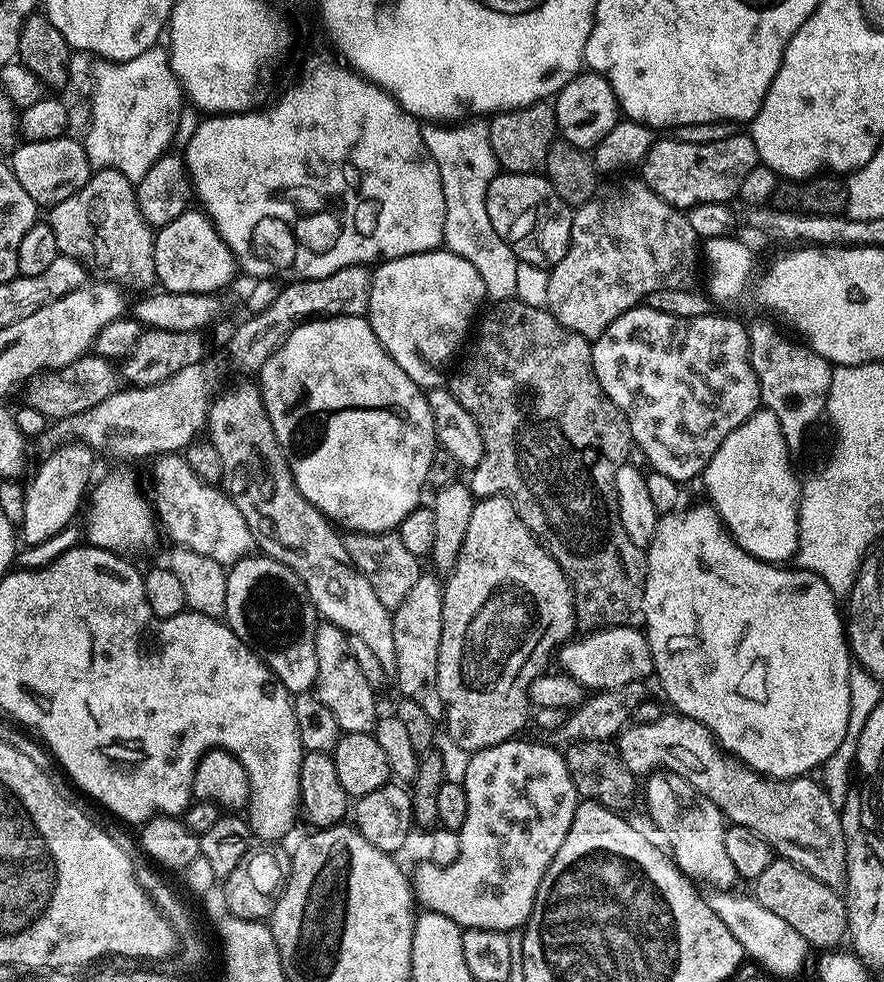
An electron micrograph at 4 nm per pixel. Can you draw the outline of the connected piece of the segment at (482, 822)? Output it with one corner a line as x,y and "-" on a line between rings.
513,738
467,757
462,783
468,809
466,822
459,831
462,850
450,866
440,868
434,863
423,862
410,872
415,903
421,909
445,915
462,929
481,928
506,933
514,928
523,929
532,913
538,886
550,862
554,862
558,846
566,842
566,834
570,834
574,822
578,795
565,753
560,748
524,739

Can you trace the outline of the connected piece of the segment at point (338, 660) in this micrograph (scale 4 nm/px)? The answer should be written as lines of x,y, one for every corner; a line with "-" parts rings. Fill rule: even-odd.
327,622
317,623
314,650
318,654
318,674
314,691
317,698
330,706
330,714
338,718
341,733
372,732
378,719
378,692
370,686
370,682
366,682
366,674
362,674
352,653
352,642
348,633

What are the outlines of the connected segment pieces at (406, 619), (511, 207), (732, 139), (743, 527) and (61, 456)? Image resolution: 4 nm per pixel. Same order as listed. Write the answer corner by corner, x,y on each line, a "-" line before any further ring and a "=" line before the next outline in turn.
421,574
410,594
406,594
402,606
392,612
396,659
394,679
403,699
418,702
418,706
422,706
432,720
440,722
444,719
444,703
442,694
438,694
438,646
442,646
444,584
439,575
431,575
=
501,171
486,190
486,214
490,214
490,226
498,230
520,262
547,269
566,254
573,209
556,193
547,176
=
751,135
744,136
724,136
721,140
716,140
713,144
691,144
688,140
662,140
657,139
642,163
642,179
645,184
654,190
668,204
673,204
675,208
687,210
696,204
706,202
732,202
739,197
740,187
746,174
754,170
760,163
760,149
754,146
=
761,407
742,426
738,426
728,435
726,442
715,452
714,458
702,473
702,481
710,497
709,501
732,534
732,539
742,550
749,552
756,560
765,560
767,564
777,566
791,561
798,546
798,518
800,517
801,481
796,481
796,472
792,469
790,449
778,418
771,410
=
79,440
61,443
60,448
50,455
40,466
31,484
25,485
26,498
23,522
20,525
20,538
25,545
38,545
69,527
72,518
79,513
86,491
94,475
96,453
88,444

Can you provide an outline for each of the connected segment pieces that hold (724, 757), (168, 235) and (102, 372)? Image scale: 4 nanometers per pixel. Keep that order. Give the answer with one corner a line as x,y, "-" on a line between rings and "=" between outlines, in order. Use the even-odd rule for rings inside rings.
669,713
656,722
631,725
619,735
616,745
628,770
635,776
648,776
662,769
678,773
710,798
731,823
754,830
773,845
777,857
796,864
831,888
843,889
848,878
848,855
840,821
842,812
830,802
823,787
808,780
812,778
807,775
777,780
755,772
720,747
708,727
680,713
=
189,210
183,212
174,222
162,226
154,236
154,270
159,287
165,292
193,292
194,294
219,293
219,288
224,288
228,284
228,279
232,276
234,261
232,251
224,244
224,240
216,228
203,211
=
85,354
66,366
41,372
39,376
32,377
23,389
23,391
25,390
23,403
34,410
42,410
42,414
53,421
65,420
67,416
77,416
94,406
98,406
98,402
102,402
110,393
117,391
116,376
118,380
118,372
117,369
115,372
112,368
115,368
113,361
103,360
95,354

